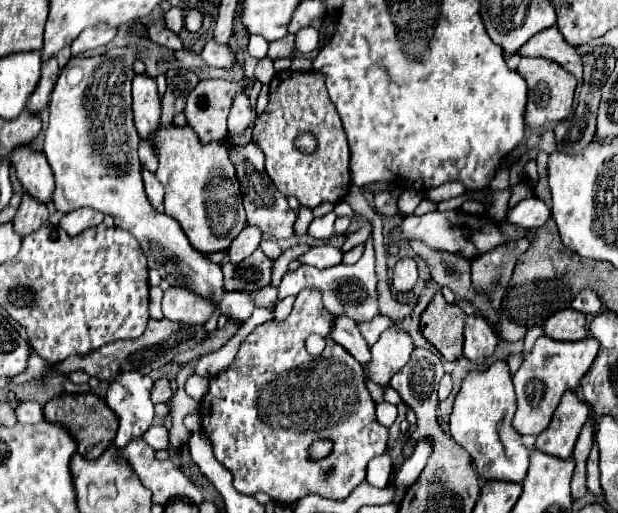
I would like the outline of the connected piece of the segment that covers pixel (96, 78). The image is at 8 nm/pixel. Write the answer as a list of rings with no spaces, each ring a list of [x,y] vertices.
[[[110,48],[106,54],[92,56],[92,58],[72,58],[64,70],[60,72],[58,84],[54,88],[52,100],[50,100],[50,122],[48,130],[44,136],[44,154],[48,158],[48,164],[56,176],[56,190],[52,196],[54,206],[60,212],[72,212],[78,208],[92,208],[102,214],[110,214],[114,218],[116,228],[128,230],[136,236],[140,242],[146,258],[148,258],[148,268],[158,270],[160,276],[170,284],[170,286],[182,286],[188,288],[190,292],[198,292],[202,298],[208,298],[214,306],[220,308],[220,314],[226,316],[228,322],[236,322],[244,326],[244,322],[252,316],[256,308],[274,308],[278,302],[278,288],[268,286],[268,288],[258,288],[254,292],[242,292],[234,290],[228,292],[224,288],[224,274],[220,264],[214,264],[208,260],[206,254],[194,250],[188,244],[186,234],[182,232],[180,224],[166,216],[164,212],[154,210],[148,204],[148,198],[144,194],[144,184],[140,176],[140,160],[136,154],[138,148],[138,132],[132,122],[132,98],[130,98],[130,84],[134,74],[134,62],[138,60],[138,52],[128,48]]]

